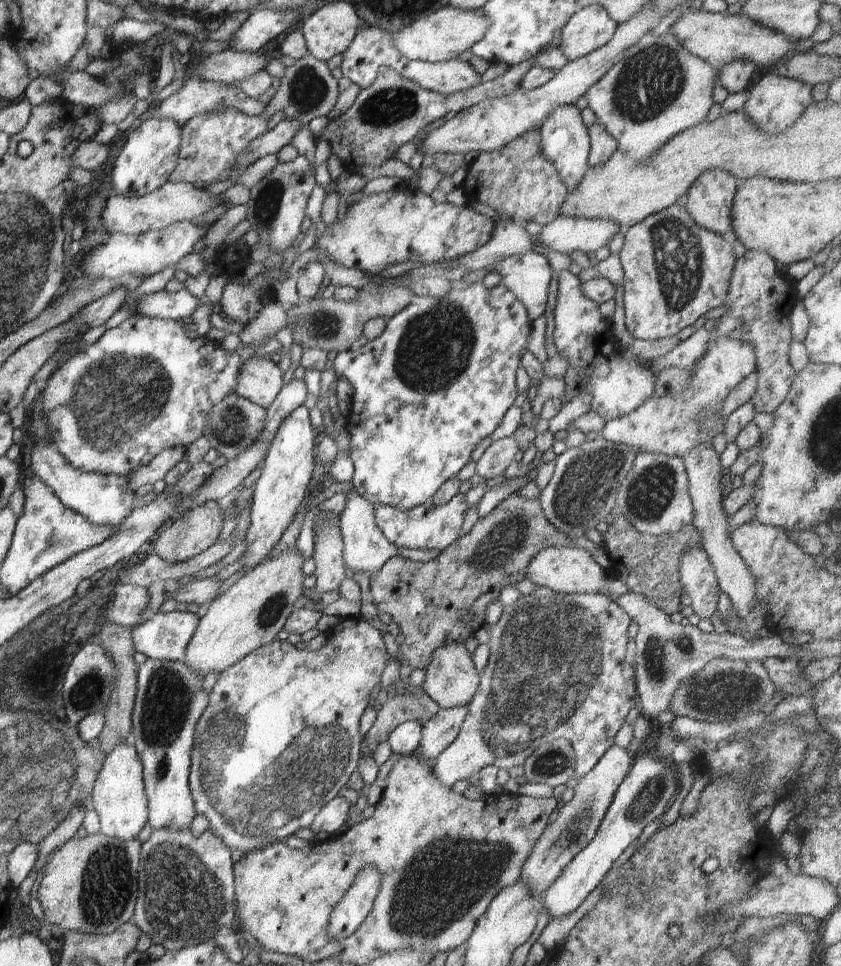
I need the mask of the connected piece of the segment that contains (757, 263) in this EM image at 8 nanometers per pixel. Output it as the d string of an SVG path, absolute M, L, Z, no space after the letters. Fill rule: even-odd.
M747 250L735 262L725 302L730 306L730 313L720 317L722 320L713 331L698 329L663 357L643 364L653 373L668 367L688 369L702 358L710 341L718 337L738 339L748 343L754 349L757 358L757 389L750 401L754 403L757 412L773 413L786 398L792 384L791 378L795 374L788 358L789 344L793 338L789 316L798 300L794 280L776 270L776 261L766 251Z

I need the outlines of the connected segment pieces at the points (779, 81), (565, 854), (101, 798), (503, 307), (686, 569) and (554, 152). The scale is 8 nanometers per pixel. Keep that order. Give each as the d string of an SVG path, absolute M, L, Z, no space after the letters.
M770 72L762 76L750 88L750 91L747 92L747 100L741 110L746 112L746 116L750 120L754 120L752 124L756 124L758 130L778 134L778 132L784 132L786 128L790 128L804 114L804 110L812 104L814 100L811 90L812 86L809 84Z
M612 745L594 768L578 780L578 784L573 788L575 793L572 799L560 803L523 866L521 877L527 880L529 891L535 897L542 898L562 869L592 842L619 784L626 778L632 763L633 757L626 749Z
M131 741L116 745L108 754L98 771L89 808L99 815L100 832L107 837L122 840L136 839L138 832L149 822L147 794L143 781L143 764Z
M483 282L464 285L455 284L452 290L442 298L414 295L412 302L386 321L386 330L375 340L367 341L358 350L349 350L332 357L334 360L334 374L343 380L348 380L354 388L354 395L350 403L345 407L347 418L346 430L351 436L350 460L354 465L354 476L352 484L364 500L371 505L394 506L400 510L409 511L413 508L426 504L428 500L440 490L446 480L457 476L458 472L471 460L472 452L478 442L491 436L498 428L506 411L516 402L518 387L516 384L516 370L521 366L521 359L524 353L528 352L528 336L532 329L532 320L522 304L506 286L498 285L494 288L485 288Z
M696 545L686 549L680 559L679 573L683 590L692 600L690 610L693 610L698 618L708 620L717 612L721 590L707 552Z
M575 105L560 106L552 110L552 114L541 126L541 149L542 156L554 165L568 192L574 192L586 176L589 165L589 134Z

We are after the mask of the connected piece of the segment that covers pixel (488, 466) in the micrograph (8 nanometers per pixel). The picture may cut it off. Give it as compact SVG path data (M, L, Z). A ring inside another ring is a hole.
M513 434L491 443L476 464L476 475L480 477L480 481L503 474L518 450Z

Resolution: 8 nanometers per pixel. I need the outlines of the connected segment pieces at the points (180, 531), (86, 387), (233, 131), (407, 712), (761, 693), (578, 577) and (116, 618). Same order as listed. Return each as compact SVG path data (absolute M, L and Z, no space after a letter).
M208 501L202 506L190 508L188 511L173 518L158 536L154 544L155 553L163 561L169 563L181 563L194 558L197 554L208 550L218 541L218 537L224 525L225 503Z
M133 314L128 320L124 320L120 326L106 330L97 342L91 346L87 346L84 352L78 352L74 356L70 356L70 360L66 360L62 366L59 366L46 381L46 388L44 388L38 395L42 405L43 418L46 418L48 430L52 432L53 442L56 444L60 454L66 458L66 462L74 468L80 468L84 472L102 472L102 474L118 474L128 475L133 470L140 467L140 462L145 454L152 454L156 456L166 448L174 448L174 446L188 447L189 444L198 440L204 434L204 426L206 426L206 418L208 412L222 402L224 398L228 398L230 394L236 393L236 384L238 384L238 372L240 366L254 358L254 356L262 356L262 358L273 358L274 354L282 353L282 346L278 339L274 336L262 344L262 346L239 346L233 352L224 350L222 344L218 341L211 340L207 337L199 336L192 340L186 336L186 329L183 327L181 321L174 321L173 319L162 318L148 318L148 316L141 316Z
M226 107L219 111L206 112L190 118L182 126L182 142L180 142L180 154L178 154L178 166L170 176L171 182L183 184L196 184L204 182L207 186L224 181L232 176L232 168L238 156L248 150L256 138L264 136L268 132L266 116L248 116L236 107Z
M400 687L396 691L387 693L386 697L382 698L382 706L377 711L377 717L373 726L365 736L369 753L373 754L373 750L378 743L387 742L390 733L400 723L406 721L418 721L424 724L426 720L430 720L436 716L436 713L441 709L439 704L436 704L426 693L410 693L407 689Z
M726 657L709 660L694 678L681 682L669 702L670 712L706 722L724 722L744 718L761 708L772 698L775 684L760 661L730 660Z
M566 545L563 547L548 547L538 551L526 567L526 578L536 587L546 587L559 593L597 593L607 590L618 597L631 590L617 578L610 578L606 571L592 558L585 549Z
M120 583L113 590L109 605L103 608L104 618L107 622L132 628L149 602L148 590L133 584Z

